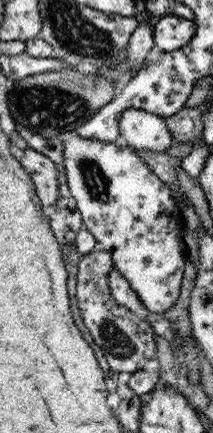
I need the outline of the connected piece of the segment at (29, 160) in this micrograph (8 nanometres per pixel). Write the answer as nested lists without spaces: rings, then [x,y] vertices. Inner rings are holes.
[[[28,147],[23,150],[23,155],[18,161],[22,169],[30,176],[41,207],[52,206],[59,194],[54,162]]]

